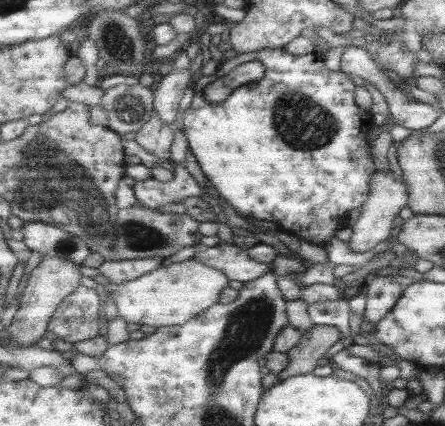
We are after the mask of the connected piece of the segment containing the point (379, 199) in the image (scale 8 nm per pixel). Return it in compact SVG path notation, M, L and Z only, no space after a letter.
M376 170L372 175L372 187L368 192L367 201L360 207L359 218L356 221L350 221L353 234L349 240L348 247L356 253L369 251L376 244L387 240L393 228L393 222L399 216L403 207L408 205L409 190L405 180L396 179L391 170Z

